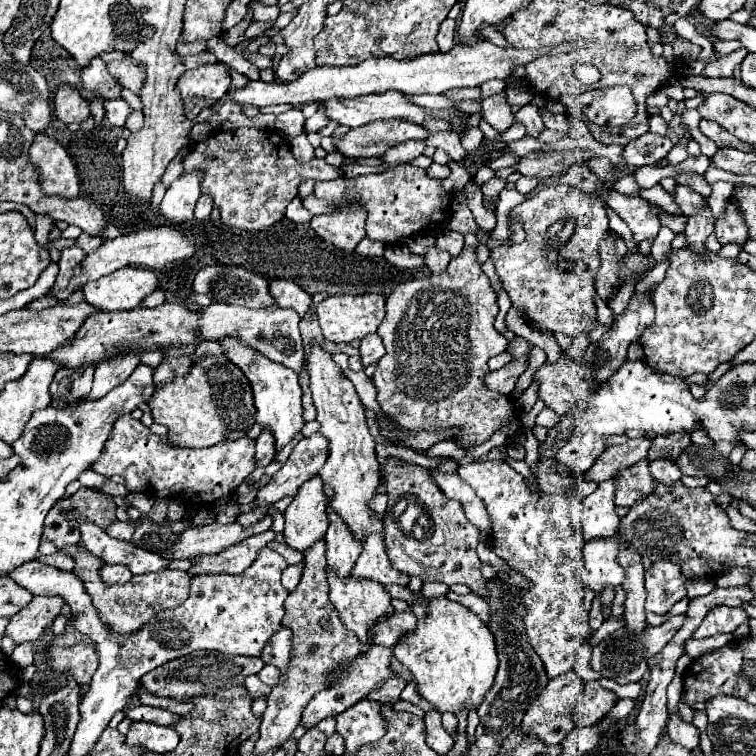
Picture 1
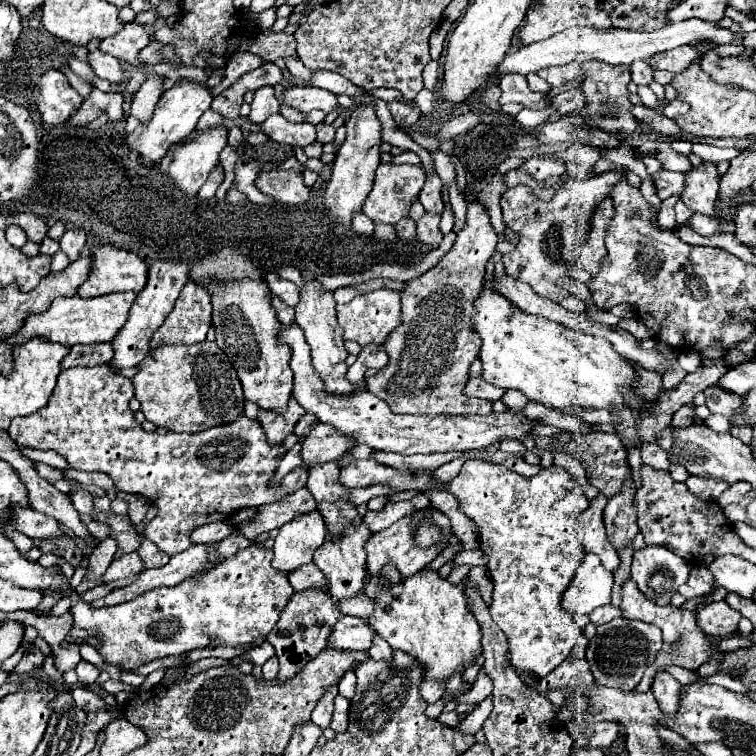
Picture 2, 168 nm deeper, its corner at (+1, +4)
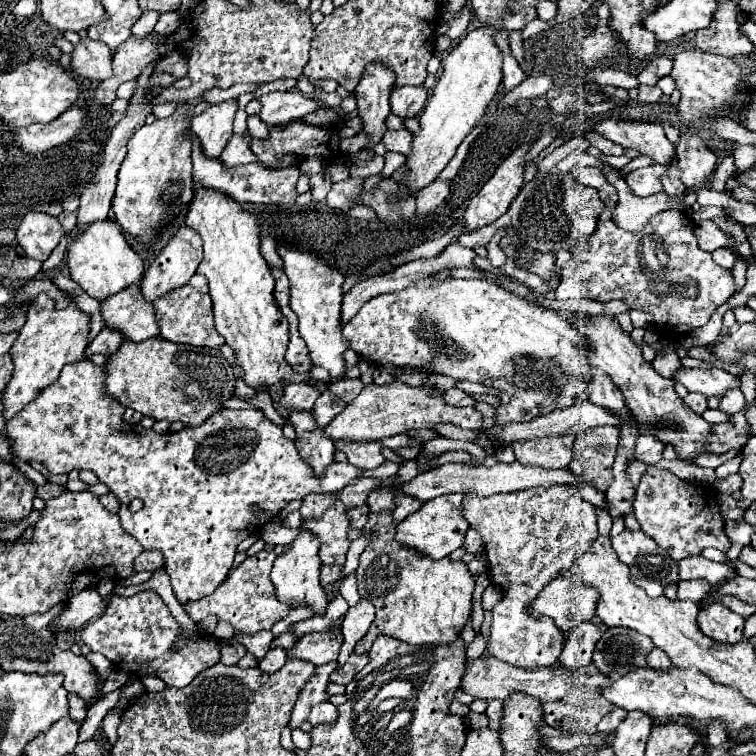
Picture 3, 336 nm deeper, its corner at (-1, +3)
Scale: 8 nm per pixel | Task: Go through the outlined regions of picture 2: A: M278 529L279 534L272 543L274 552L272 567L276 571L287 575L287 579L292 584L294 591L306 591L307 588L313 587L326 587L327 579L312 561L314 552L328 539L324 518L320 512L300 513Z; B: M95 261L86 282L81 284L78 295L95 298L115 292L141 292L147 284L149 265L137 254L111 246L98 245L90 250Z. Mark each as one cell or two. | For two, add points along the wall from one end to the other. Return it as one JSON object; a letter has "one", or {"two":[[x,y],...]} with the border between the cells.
{"A":{"two":[[312,561],[304,563],[290,571],[287,575]]},"B":"one"}

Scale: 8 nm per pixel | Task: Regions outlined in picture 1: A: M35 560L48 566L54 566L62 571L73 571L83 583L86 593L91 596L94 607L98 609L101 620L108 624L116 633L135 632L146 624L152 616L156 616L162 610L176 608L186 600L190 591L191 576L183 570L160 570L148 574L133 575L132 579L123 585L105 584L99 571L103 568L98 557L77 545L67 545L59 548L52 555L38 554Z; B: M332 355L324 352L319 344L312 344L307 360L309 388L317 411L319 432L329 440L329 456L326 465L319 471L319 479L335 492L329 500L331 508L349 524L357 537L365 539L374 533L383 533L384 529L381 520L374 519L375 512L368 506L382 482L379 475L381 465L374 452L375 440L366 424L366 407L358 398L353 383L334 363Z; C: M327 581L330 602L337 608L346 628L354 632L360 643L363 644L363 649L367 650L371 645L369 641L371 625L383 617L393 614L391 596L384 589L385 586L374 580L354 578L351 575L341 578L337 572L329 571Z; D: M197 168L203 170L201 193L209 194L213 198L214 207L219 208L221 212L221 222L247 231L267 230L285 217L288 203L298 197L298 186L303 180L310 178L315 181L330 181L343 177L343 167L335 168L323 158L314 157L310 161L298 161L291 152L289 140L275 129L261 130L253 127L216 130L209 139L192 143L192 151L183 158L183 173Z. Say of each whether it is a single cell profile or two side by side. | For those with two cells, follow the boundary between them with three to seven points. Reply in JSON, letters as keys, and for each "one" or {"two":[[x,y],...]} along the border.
{"A":{"two":[[59,551],[65,553],[75,563],[73,570]]},"B":"one","C":"one","D":"one"}

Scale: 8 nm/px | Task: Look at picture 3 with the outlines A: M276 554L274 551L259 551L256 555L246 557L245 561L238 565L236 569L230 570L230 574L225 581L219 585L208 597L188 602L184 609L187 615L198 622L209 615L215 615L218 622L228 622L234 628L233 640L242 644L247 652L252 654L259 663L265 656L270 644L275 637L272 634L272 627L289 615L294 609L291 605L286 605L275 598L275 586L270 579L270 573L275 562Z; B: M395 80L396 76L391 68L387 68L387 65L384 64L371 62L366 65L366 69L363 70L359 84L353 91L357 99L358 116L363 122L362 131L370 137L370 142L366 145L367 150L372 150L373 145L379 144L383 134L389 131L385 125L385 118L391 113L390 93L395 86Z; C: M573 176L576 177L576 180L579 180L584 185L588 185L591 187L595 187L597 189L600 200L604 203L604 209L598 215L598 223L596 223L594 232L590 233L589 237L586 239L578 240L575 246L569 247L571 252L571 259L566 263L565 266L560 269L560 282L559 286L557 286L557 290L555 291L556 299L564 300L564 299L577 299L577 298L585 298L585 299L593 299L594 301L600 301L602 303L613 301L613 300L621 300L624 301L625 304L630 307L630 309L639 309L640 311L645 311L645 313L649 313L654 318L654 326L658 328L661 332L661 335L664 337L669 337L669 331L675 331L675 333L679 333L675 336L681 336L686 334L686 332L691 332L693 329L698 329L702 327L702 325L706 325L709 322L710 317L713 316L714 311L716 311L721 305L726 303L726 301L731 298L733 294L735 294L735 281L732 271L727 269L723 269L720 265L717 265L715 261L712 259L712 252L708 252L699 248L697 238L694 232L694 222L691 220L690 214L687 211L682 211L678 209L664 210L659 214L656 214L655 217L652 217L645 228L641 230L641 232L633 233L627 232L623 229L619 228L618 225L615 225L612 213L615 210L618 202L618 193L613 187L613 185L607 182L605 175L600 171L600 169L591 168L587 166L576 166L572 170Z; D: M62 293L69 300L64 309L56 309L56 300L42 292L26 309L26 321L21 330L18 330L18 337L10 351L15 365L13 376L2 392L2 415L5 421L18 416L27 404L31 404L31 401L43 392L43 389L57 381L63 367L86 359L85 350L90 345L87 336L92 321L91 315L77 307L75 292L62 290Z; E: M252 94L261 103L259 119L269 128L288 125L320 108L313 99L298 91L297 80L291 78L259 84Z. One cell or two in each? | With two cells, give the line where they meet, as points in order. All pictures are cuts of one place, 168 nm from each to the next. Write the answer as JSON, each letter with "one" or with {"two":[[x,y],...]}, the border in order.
{"A":{"two":[[270,630],[264,628],[255,633],[242,633],[240,631],[235,633]]},"B":"one","C":"one","D":"one","E":{"two":[[297,90],[269,91],[258,98]]}}

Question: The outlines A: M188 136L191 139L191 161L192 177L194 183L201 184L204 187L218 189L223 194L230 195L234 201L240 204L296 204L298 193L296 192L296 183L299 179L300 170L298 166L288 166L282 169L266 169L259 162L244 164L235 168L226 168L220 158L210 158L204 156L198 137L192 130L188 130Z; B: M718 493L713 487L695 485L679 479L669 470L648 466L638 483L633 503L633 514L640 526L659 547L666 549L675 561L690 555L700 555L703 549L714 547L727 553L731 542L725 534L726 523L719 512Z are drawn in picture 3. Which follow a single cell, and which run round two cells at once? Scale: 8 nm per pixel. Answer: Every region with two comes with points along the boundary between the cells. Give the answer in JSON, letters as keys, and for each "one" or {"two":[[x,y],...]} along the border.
{"A":"one","B":"one"}

